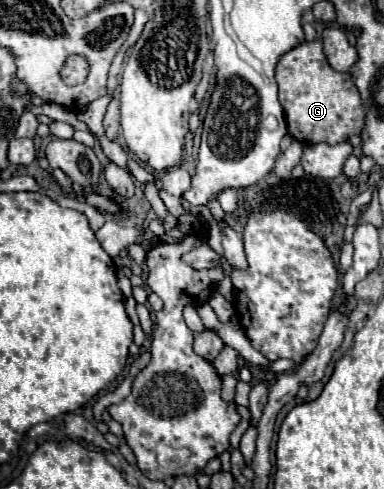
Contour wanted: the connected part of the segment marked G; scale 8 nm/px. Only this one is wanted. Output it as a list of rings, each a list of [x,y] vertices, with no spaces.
[[[303,41],[281,55],[275,69],[279,85],[279,101],[285,109],[289,133],[301,143],[341,143],[351,135],[359,135],[365,121],[365,111],[357,87],[349,73],[333,71],[323,55],[321,41]]]

